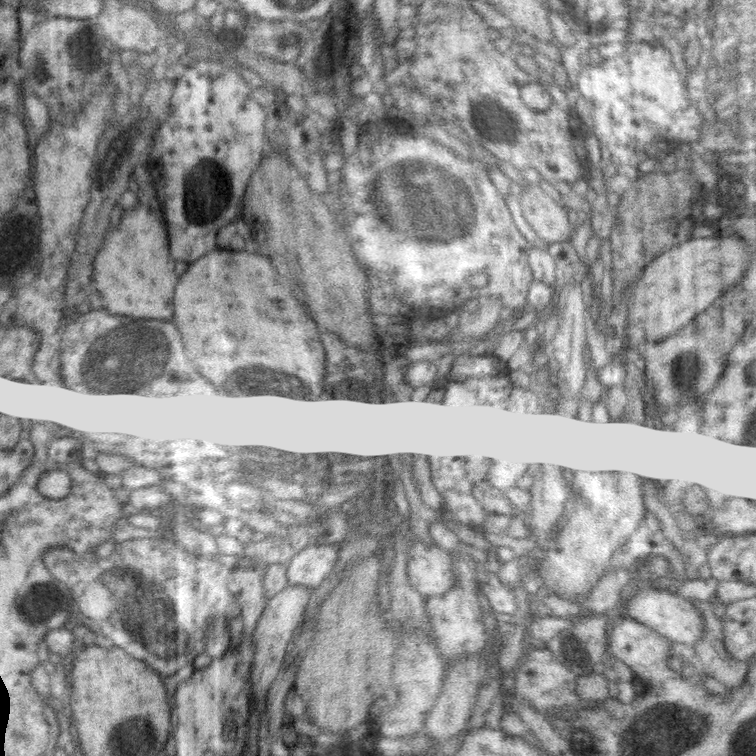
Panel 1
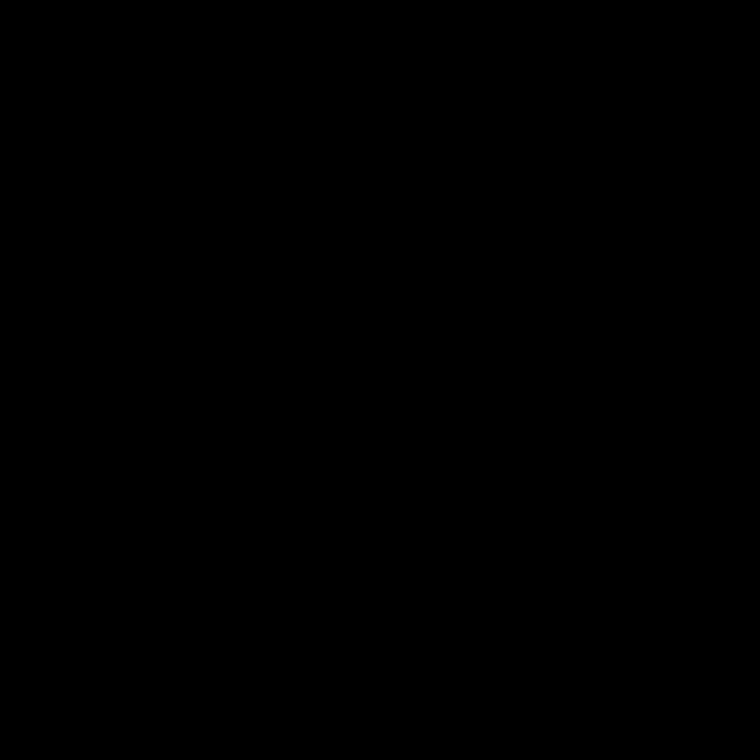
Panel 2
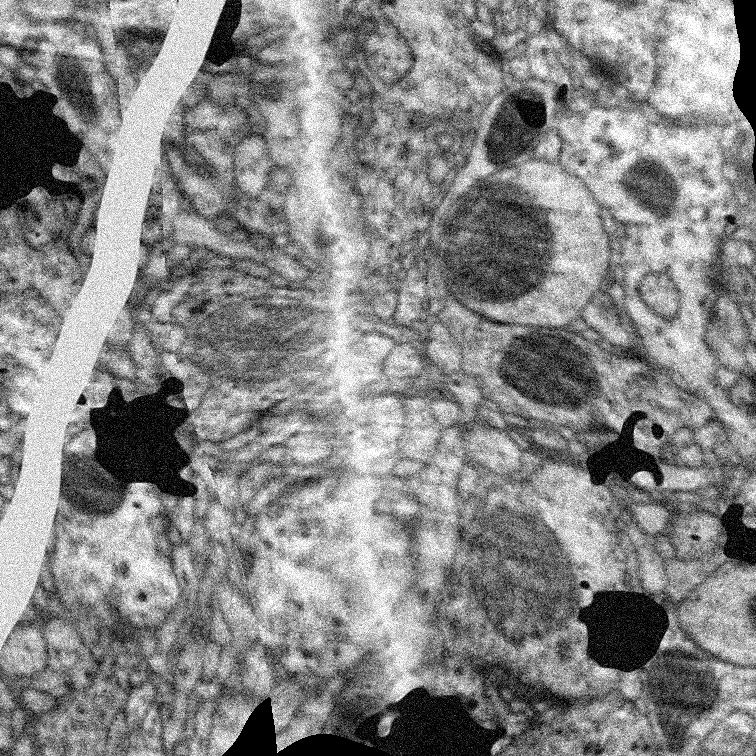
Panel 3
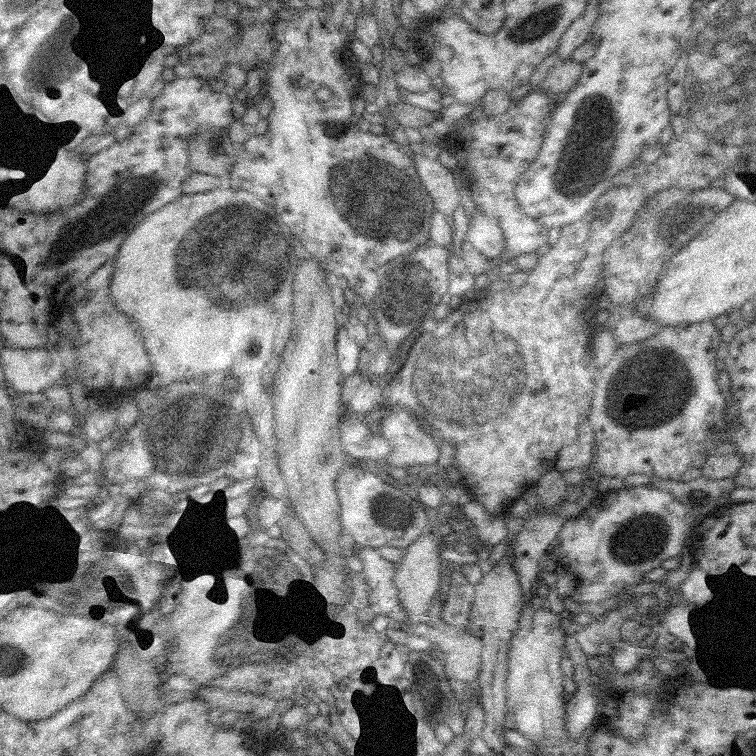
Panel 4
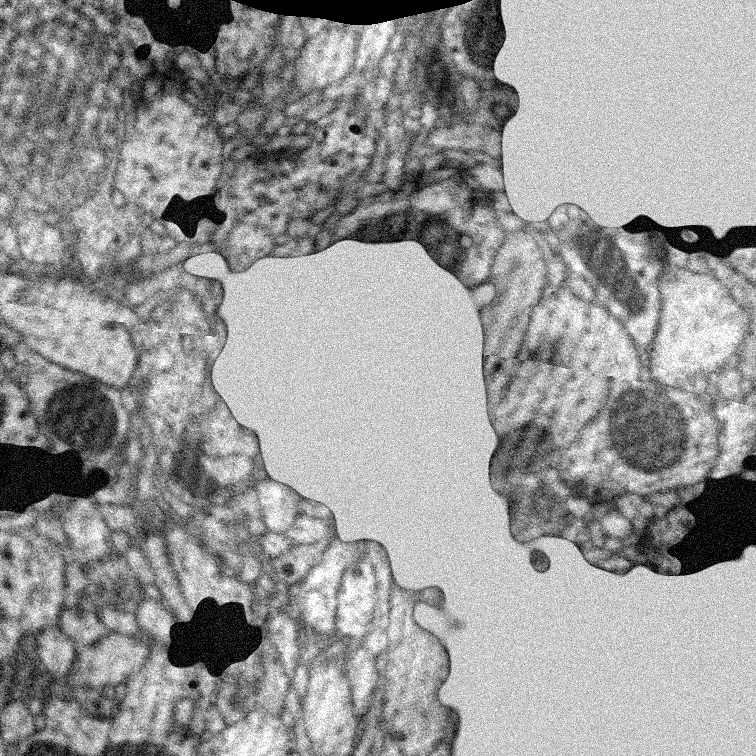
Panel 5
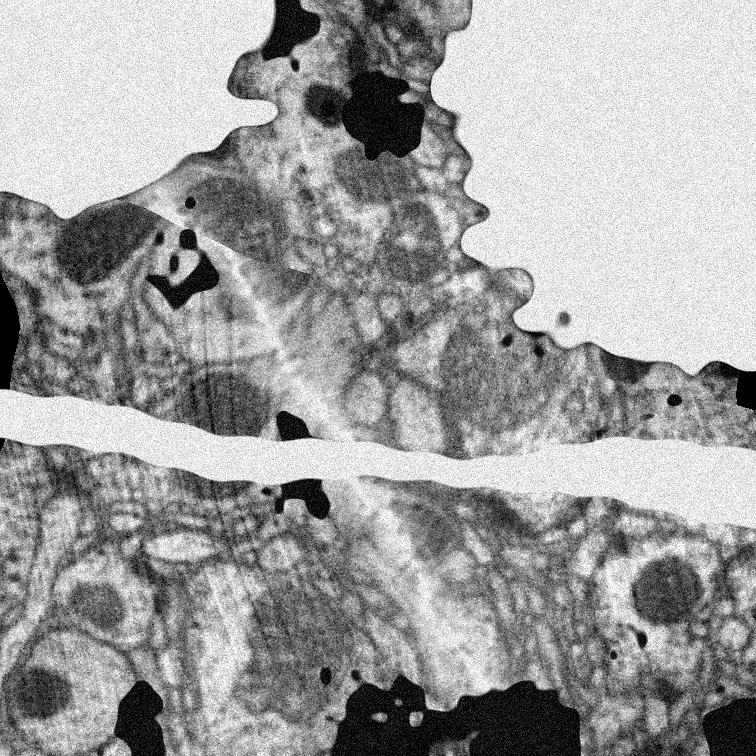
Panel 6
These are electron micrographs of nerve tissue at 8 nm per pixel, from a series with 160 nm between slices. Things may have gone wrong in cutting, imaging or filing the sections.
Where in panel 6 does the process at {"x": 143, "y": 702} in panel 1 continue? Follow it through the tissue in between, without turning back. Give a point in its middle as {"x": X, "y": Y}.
{"x": 81, "y": 688}

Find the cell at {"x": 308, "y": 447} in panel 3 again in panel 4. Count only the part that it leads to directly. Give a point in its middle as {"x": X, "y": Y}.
{"x": 416, "y": 579}

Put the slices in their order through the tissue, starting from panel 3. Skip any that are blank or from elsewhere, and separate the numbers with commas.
3, 6, 4, 5, 1

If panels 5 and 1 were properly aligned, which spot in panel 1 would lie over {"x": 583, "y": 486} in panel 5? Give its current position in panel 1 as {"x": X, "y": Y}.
{"x": 181, "y": 454}

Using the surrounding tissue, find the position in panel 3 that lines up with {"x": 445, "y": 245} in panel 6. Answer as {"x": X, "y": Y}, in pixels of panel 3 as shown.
{"x": 296, "y": 254}

